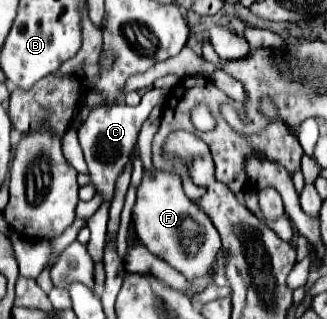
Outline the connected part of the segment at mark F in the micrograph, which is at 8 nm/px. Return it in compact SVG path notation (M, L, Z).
M154 168L144 174L138 186L132 218L138 238L154 256L168 262L188 280L214 276L214 260L222 246L218 230L214 228L210 218L194 202L188 200L182 190L182 180L176 174L158 172Z

